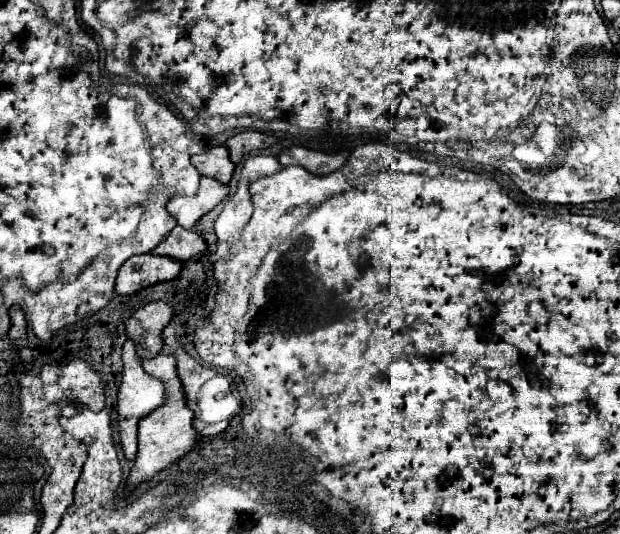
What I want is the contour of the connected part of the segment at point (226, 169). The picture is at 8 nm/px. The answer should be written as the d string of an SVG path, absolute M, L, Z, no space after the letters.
M214 146L204 154L192 156L192 164L202 176L220 178L222 184L228 184L234 172L234 164L230 160L230 152L226 146Z

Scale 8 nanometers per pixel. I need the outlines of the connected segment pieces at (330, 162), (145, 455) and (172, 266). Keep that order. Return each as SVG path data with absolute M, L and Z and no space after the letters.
M294 146L290 148L288 152L280 154L278 156L280 164L282 166L288 166L288 164L300 164L304 166L306 170L310 172L316 172L316 174L330 174L334 170L338 170L340 166L344 166L346 158L338 152L320 152L320 150L310 150L310 148L304 148L304 146Z
M162 352L156 358L142 360L142 368L144 368L146 374L158 378L166 386L166 400L164 400L162 408L152 410L152 414L148 414L140 420L140 426L138 426L138 454L136 454L134 466L130 470L130 478L128 478L124 496L130 494L138 484L152 480L160 470L164 470L172 462L180 460L198 442L198 434L192 426L192 410L188 408L188 404L184 400L182 382L176 374L176 358L172 354Z
M154 254L132 256L118 272L116 292L134 294L156 282L174 280L180 274L180 270L182 270L182 262L176 258L154 256Z

